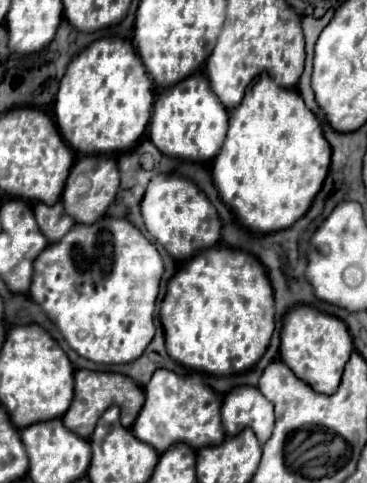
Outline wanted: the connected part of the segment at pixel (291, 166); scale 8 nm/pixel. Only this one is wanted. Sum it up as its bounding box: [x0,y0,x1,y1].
[212,74,332,232]

